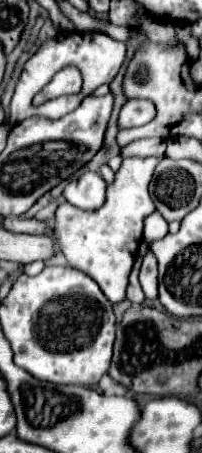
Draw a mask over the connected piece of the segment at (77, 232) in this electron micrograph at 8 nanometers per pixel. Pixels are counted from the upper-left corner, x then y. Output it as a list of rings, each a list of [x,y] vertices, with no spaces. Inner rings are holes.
[[[127,157],[115,173],[115,181],[107,187],[107,201],[103,207],[85,211],[71,203],[63,203],[57,209],[55,235],[61,245],[61,253],[73,269],[89,275],[111,303],[121,303],[125,299],[129,273],[143,235],[143,219],[155,211],[149,183],[157,163],[159,157]]]

